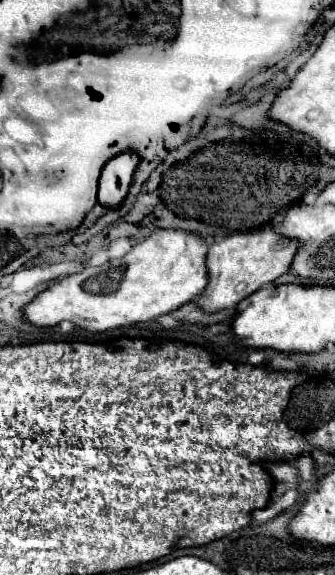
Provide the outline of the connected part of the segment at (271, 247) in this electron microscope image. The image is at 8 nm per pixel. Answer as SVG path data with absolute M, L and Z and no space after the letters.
M274 230L232 234L220 242L210 244L206 256L208 286L196 298L196 306L206 314L236 308L240 300L244 300L246 296L254 294L262 286L270 284L272 280L288 272L294 254L296 254L296 242L278 236Z

